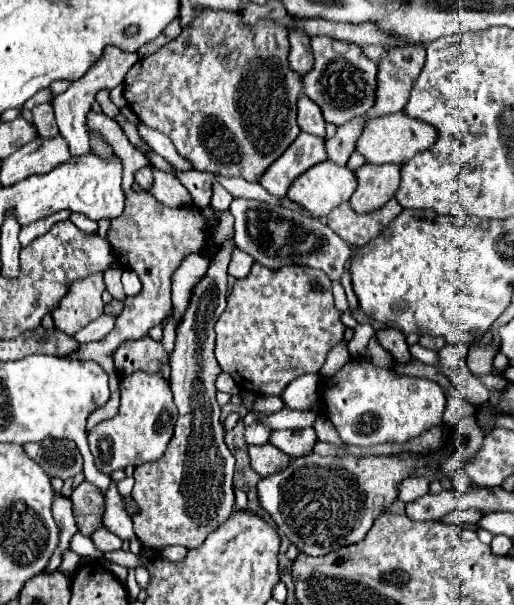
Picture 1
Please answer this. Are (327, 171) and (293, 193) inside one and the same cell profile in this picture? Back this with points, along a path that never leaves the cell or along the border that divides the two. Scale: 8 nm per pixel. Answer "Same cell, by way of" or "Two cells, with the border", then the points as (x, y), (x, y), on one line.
Same cell, by way of (294, 193)

